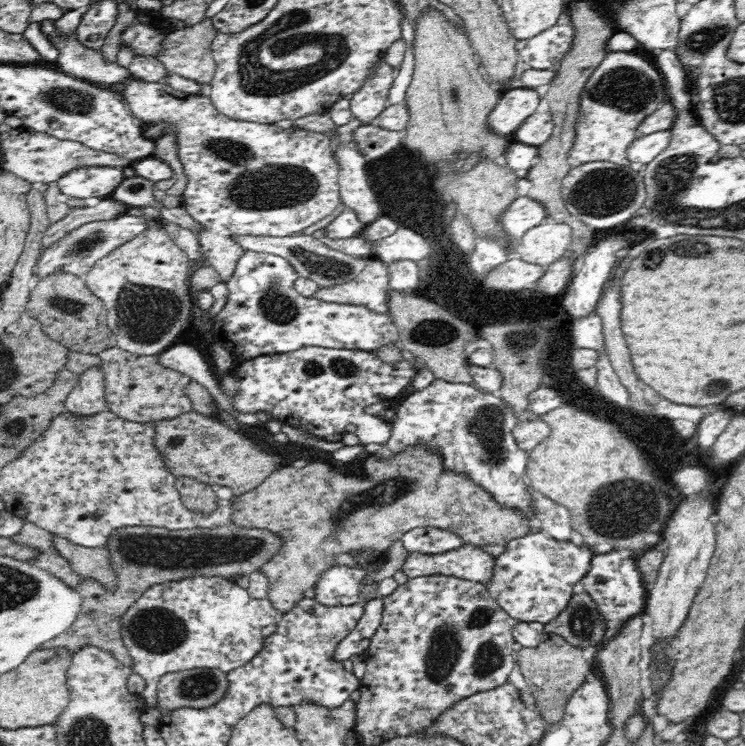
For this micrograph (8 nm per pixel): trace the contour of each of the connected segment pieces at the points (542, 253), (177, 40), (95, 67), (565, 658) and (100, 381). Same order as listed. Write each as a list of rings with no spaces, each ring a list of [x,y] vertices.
[[[547,221],[522,235],[516,243],[515,256],[524,262],[547,267],[565,256],[571,242],[570,226]]]
[[[211,18],[204,19],[194,26],[187,26],[181,30],[172,30],[162,40],[162,50],[160,50],[160,54],[156,56],[156,59],[164,64],[169,74],[178,74],[198,81],[202,85],[208,85],[216,70],[216,63],[212,51],[210,51],[210,44],[212,44],[214,36],[216,36],[216,30],[213,27]]]
[[[42,20],[38,25],[58,49],[58,58],[55,63],[67,75],[100,88],[119,87],[122,81],[134,79],[129,69],[118,65],[117,62],[103,60],[100,50],[82,46],[75,37],[59,36],[55,30],[54,21]]]
[[[553,633],[547,634],[536,648],[523,647],[515,657],[539,714],[550,725],[561,720],[571,694],[586,680],[590,668],[594,668],[584,659],[582,649],[571,646],[562,636]]]
[[[90,366],[79,375],[80,380],[66,398],[66,408],[70,415],[92,417],[104,410],[105,376],[100,366]]]

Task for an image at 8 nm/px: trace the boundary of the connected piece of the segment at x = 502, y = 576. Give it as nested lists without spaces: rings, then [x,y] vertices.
[[[542,530],[510,540],[505,551],[494,558],[494,574],[486,584],[490,595],[514,619],[522,622],[540,622],[546,624],[556,619],[566,608],[574,592],[578,590],[580,580],[590,568],[590,560],[594,552],[588,545],[577,546],[572,541],[560,541],[552,538]]]

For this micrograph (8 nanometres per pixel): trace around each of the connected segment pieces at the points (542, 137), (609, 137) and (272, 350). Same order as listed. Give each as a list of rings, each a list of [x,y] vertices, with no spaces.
[[[550,111],[534,113],[515,130],[514,136],[517,143],[538,148],[550,139],[553,129],[553,114]]]
[[[609,52],[588,78],[580,93],[579,113],[575,118],[574,146],[569,164],[578,167],[588,162],[612,162],[632,166],[627,151],[636,139],[639,124],[668,100],[660,70],[636,52]]]
[[[245,250],[228,280],[224,308],[211,318],[214,342],[227,347],[234,357],[246,359],[294,352],[304,346],[375,352],[386,344],[400,345],[398,327],[388,313],[376,314],[357,304],[328,303],[315,296],[306,298],[294,289],[297,278],[286,258]]]

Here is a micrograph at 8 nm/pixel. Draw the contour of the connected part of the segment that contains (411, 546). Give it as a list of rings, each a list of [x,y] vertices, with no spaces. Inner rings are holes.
[[[431,526],[413,528],[405,532],[401,540],[408,552],[422,554],[440,554],[447,550],[454,550],[465,543],[452,531]]]

